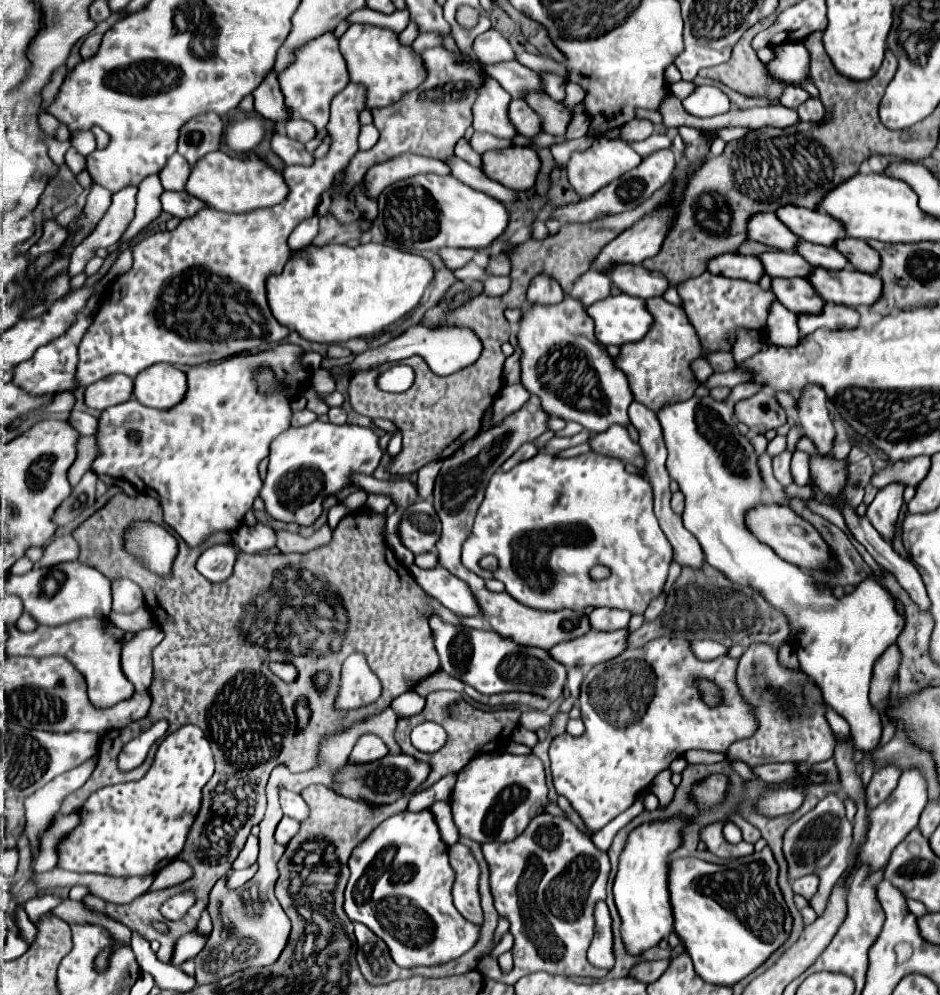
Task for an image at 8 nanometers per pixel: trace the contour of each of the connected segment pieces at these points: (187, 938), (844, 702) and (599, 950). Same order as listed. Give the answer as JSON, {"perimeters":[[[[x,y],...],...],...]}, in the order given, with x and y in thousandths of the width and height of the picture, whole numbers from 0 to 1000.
{"perimeters":[[[[199,938],[195,940],[188,948],[186,948],[186,956],[184,956],[184,964],[182,970],[193,970],[195,966],[207,962],[216,952],[216,942],[207,940],[207,938]]],[[[790,385],[780,389],[771,403],[756,401],[754,397],[748,401],[735,399],[699,413],[712,453],[710,473],[729,497],[729,530],[733,526],[737,526],[737,530],[741,530],[741,526],[750,526],[752,566],[769,574],[778,584],[812,594],[814,602],[839,620],[841,636],[850,638],[846,648],[850,670],[871,686],[878,707],[897,719],[905,731],[922,731],[905,733],[910,755],[918,755],[918,759],[922,759],[937,743],[935,719],[924,707],[929,668],[935,658],[954,644],[954,638],[961,632],[961,620],[954,616],[950,600],[930,580],[922,580],[907,598],[888,602],[884,594],[869,592],[856,574],[829,562],[820,550],[807,546],[795,534],[793,516],[801,508],[810,506],[812,485],[805,473],[805,457],[801,455],[797,441],[786,437],[782,429],[776,431],[776,419],[780,419],[782,405],[810,391],[812,385]]],[[[644,906],[633,910],[633,940],[627,952],[627,968],[639,974],[652,972],[652,940],[650,940],[650,920]]]]}

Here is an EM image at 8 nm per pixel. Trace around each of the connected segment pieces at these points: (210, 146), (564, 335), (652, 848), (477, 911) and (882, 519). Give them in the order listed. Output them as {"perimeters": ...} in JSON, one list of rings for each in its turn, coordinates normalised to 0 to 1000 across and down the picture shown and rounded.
{"perimeters":[[[[210,116],[195,126],[195,132],[190,132],[188,154],[193,154],[201,162],[201,166],[207,166],[214,158],[218,158],[218,154],[233,150],[235,132],[237,122],[233,116]]],[[[601,298],[601,303],[593,307],[565,307],[561,315],[556,315],[554,331],[552,331],[552,347],[556,351],[554,357],[554,385],[563,395],[569,395],[576,401],[578,413],[584,413],[586,417],[593,417],[601,423],[618,425],[622,431],[631,435],[646,433],[650,427],[659,425],[663,429],[669,427],[667,409],[673,403],[669,385],[665,377],[652,369],[650,359],[646,357],[644,349],[633,341],[631,337],[631,323],[624,317],[622,309],[607,298]]],[[[727,823],[686,827],[678,831],[665,849],[661,859],[659,875],[652,887],[652,902],[661,922],[661,944],[665,956],[673,962],[684,960],[688,954],[697,952],[705,942],[716,936],[716,918],[710,895],[710,877],[712,877],[712,857],[718,855],[724,847]]],[[[484,847],[482,851],[478,851],[478,861],[480,861],[480,869],[486,877],[486,883],[482,887],[482,908],[484,912],[490,916],[490,920],[505,928],[512,930],[514,928],[514,916],[512,916],[512,908],[510,908],[510,867],[505,865],[503,857],[499,851],[495,851],[493,847]]],[[[956,485],[939,489],[929,502],[929,506],[922,510],[922,522],[933,532],[933,536],[946,546],[952,540],[952,526],[961,508],[961,491],[963,487]]]]}

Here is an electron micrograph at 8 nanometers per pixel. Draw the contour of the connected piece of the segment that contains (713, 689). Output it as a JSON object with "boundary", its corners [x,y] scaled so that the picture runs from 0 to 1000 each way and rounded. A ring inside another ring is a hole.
{"boundary":[[[745,683],[744,693],[748,696],[748,704],[753,709],[762,709],[766,705],[764,690],[754,684]]]}

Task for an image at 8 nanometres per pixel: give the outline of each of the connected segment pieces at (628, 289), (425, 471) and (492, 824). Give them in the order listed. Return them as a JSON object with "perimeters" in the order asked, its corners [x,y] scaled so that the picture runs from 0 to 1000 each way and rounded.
{"perimeters":[[[[650,266],[644,276],[648,276],[652,286],[663,294],[680,301],[701,298],[712,288],[705,276],[701,276],[699,272],[688,272],[682,266]]],[[[461,463],[454,465],[452,469],[446,471],[446,481],[444,481],[444,489],[446,489],[446,502],[456,502],[461,495],[461,485],[463,485],[463,477],[469,471],[469,463]]],[[[544,757],[507,759],[486,779],[486,787],[478,803],[482,825],[488,833],[488,839],[495,839],[503,845],[546,845],[559,835],[569,819],[580,817],[584,807],[582,795],[578,767],[567,757],[556,761]]]]}

